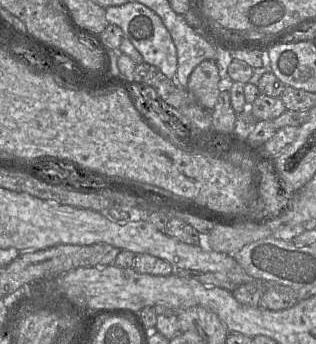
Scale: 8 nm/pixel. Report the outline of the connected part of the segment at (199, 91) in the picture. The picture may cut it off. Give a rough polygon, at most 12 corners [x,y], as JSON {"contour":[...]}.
{"contour":[[204,60],[187,90],[212,111],[224,84],[217,63]]}

